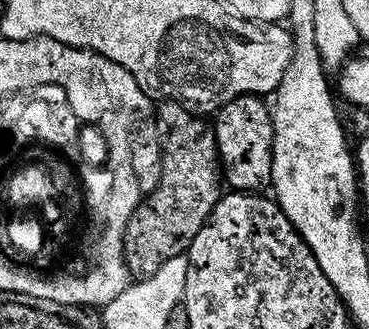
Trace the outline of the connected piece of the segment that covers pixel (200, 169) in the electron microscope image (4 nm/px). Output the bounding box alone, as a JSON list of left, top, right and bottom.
[123,100,224,278]

